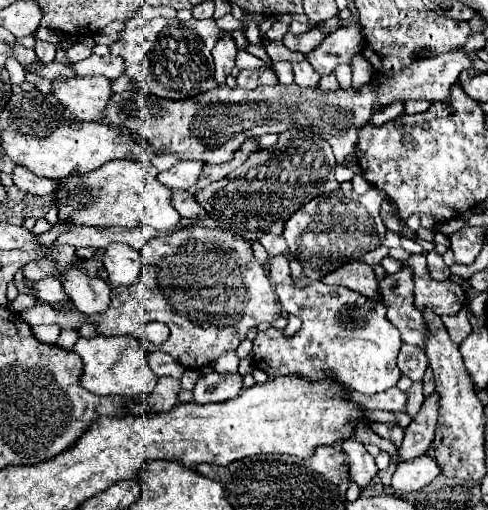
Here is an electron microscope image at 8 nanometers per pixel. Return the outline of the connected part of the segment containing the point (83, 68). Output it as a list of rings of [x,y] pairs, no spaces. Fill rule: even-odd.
[[[92,54],[90,58],[82,60],[82,62],[76,62],[72,64],[74,72],[78,76],[106,76],[106,78],[118,78],[120,74],[124,74],[124,60],[120,56],[96,56]]]

